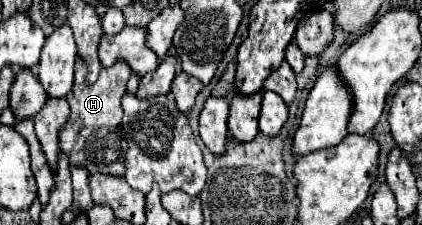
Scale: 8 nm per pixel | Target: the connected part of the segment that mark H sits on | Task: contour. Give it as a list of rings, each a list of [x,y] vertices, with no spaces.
[[[82,58],[76,60],[76,74],[74,74],[74,86],[66,94],[66,100],[70,104],[70,116],[60,130],[60,148],[70,154],[70,162],[76,166],[88,168],[90,174],[102,172],[102,174],[118,174],[124,176],[124,152],[128,150],[128,144],[120,130],[122,120],[122,108],[120,108],[120,96],[126,92],[126,82],[130,78],[130,68],[126,62],[116,60],[112,66],[102,68],[100,76],[94,84],[86,84],[86,62]]]

